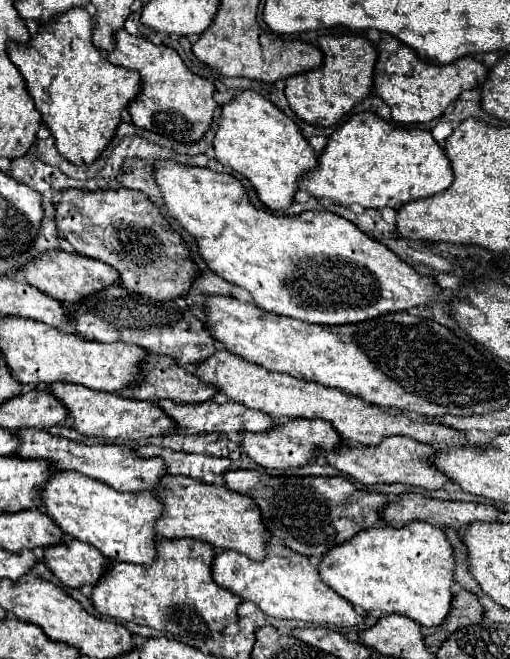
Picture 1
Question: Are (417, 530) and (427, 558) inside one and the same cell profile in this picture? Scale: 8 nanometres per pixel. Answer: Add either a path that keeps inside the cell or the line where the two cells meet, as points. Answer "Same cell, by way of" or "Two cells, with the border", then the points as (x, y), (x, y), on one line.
Same cell, by way of (417, 544), (426, 553)

